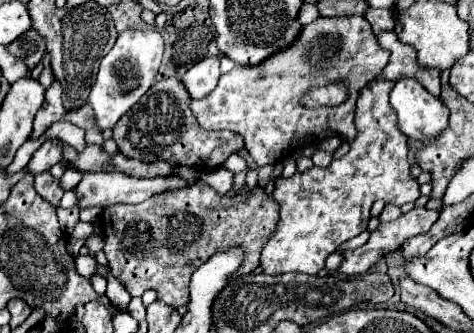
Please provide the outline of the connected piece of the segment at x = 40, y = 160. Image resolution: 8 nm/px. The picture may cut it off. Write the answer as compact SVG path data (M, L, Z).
M47 138L43 142L43 146L33 154L31 162L27 164L27 170L33 172L33 174L49 170L53 164L57 164L61 160L63 146L65 146L63 140L59 140L59 138Z

